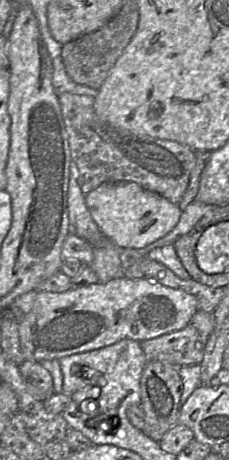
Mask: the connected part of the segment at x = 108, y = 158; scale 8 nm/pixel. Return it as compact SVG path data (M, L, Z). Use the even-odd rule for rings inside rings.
M62 93L58 100L71 159L78 169L77 183L85 195L104 183L134 182L145 190L179 203L195 164L193 149L176 141L137 134L106 122L96 114L92 96Z

